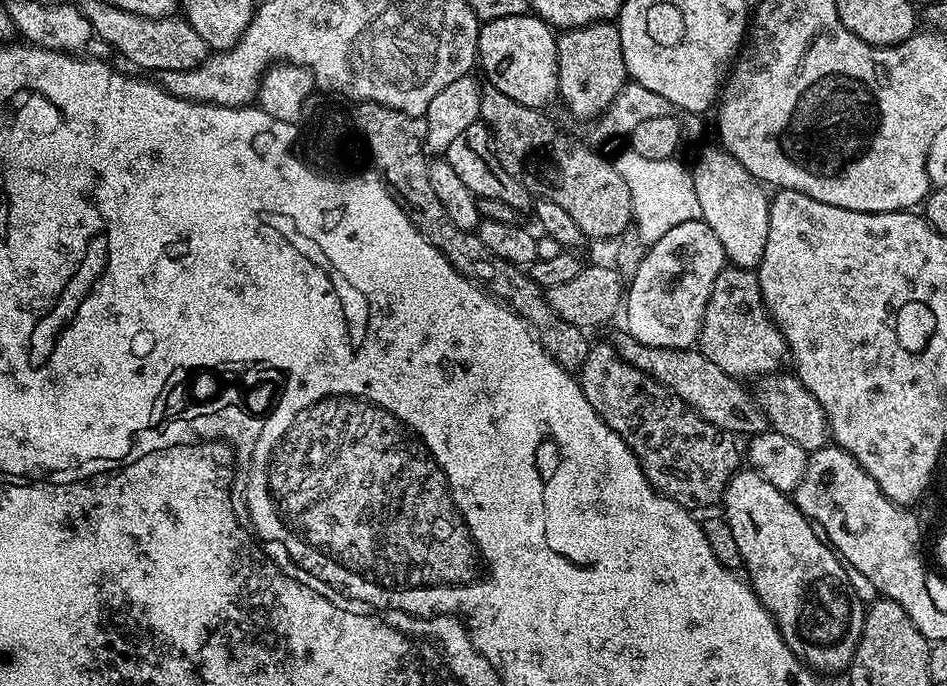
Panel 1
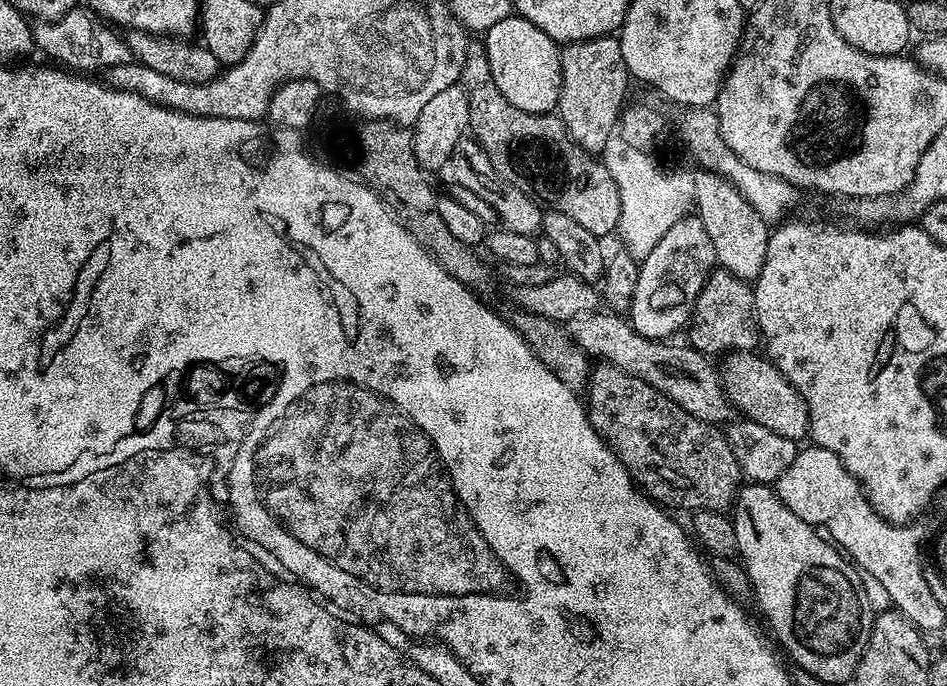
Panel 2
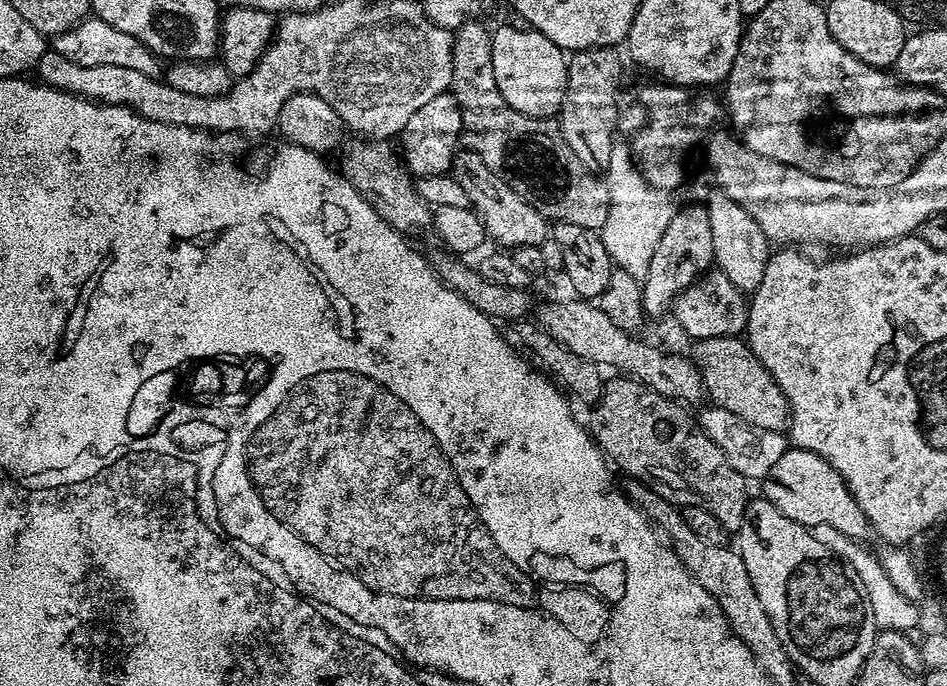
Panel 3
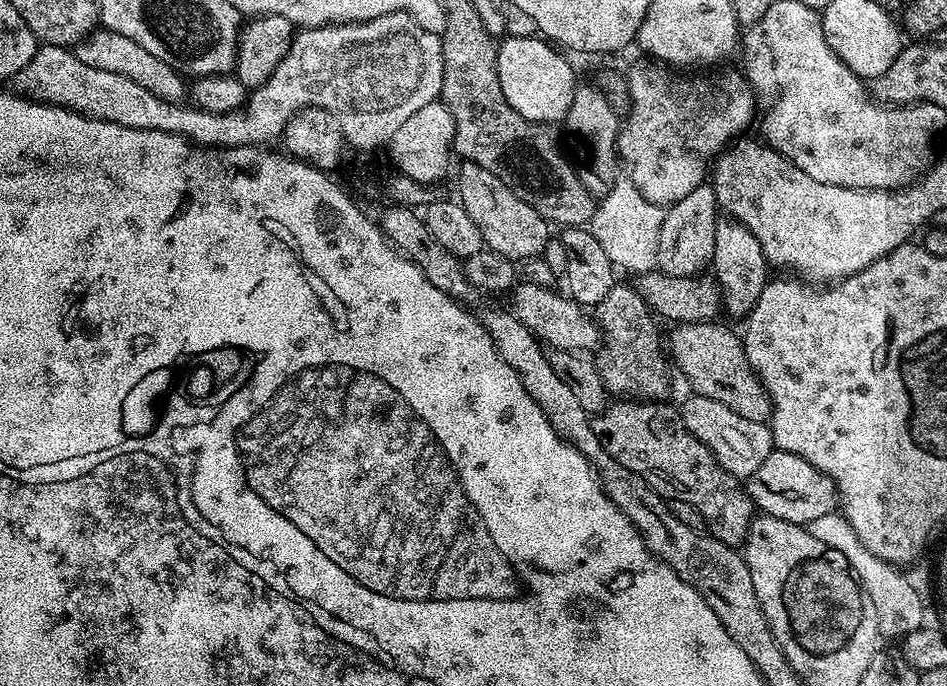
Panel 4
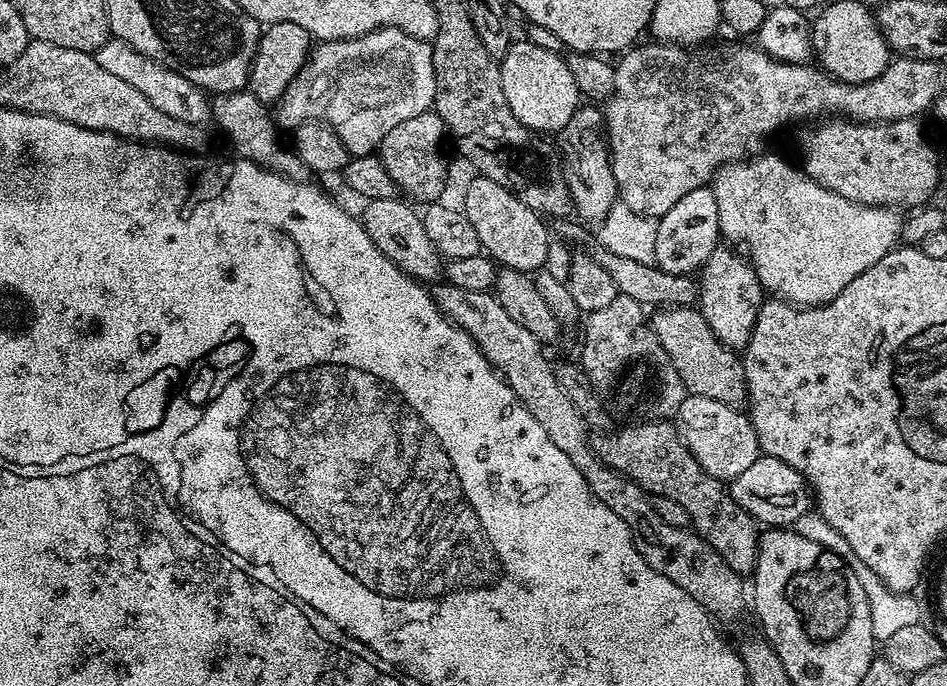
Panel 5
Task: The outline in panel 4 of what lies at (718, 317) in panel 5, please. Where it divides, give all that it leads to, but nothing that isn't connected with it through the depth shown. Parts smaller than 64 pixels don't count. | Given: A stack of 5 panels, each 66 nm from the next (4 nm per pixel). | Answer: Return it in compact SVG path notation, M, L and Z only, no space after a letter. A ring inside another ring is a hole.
M731 218L717 219L714 230L714 254L712 255L711 271L720 285L722 308L732 316L747 317L749 310L758 302L765 284L770 279L769 262L762 254L762 246L746 226L742 226Z

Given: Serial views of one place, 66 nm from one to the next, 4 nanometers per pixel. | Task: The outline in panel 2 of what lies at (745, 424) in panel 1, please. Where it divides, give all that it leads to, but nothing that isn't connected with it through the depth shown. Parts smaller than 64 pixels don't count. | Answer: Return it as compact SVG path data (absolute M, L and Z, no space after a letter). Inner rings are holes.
M597 310L569 320L566 327L574 342L578 342L589 357L618 366L626 370L626 374L634 374L634 378L642 378L642 382L654 386L656 392L666 394L666 398L682 406L686 414L717 426L727 425L733 419L734 409L724 383L720 381L717 365L712 365L715 363L691 344L672 344L676 342L646 338L638 334L623 315L608 310Z

